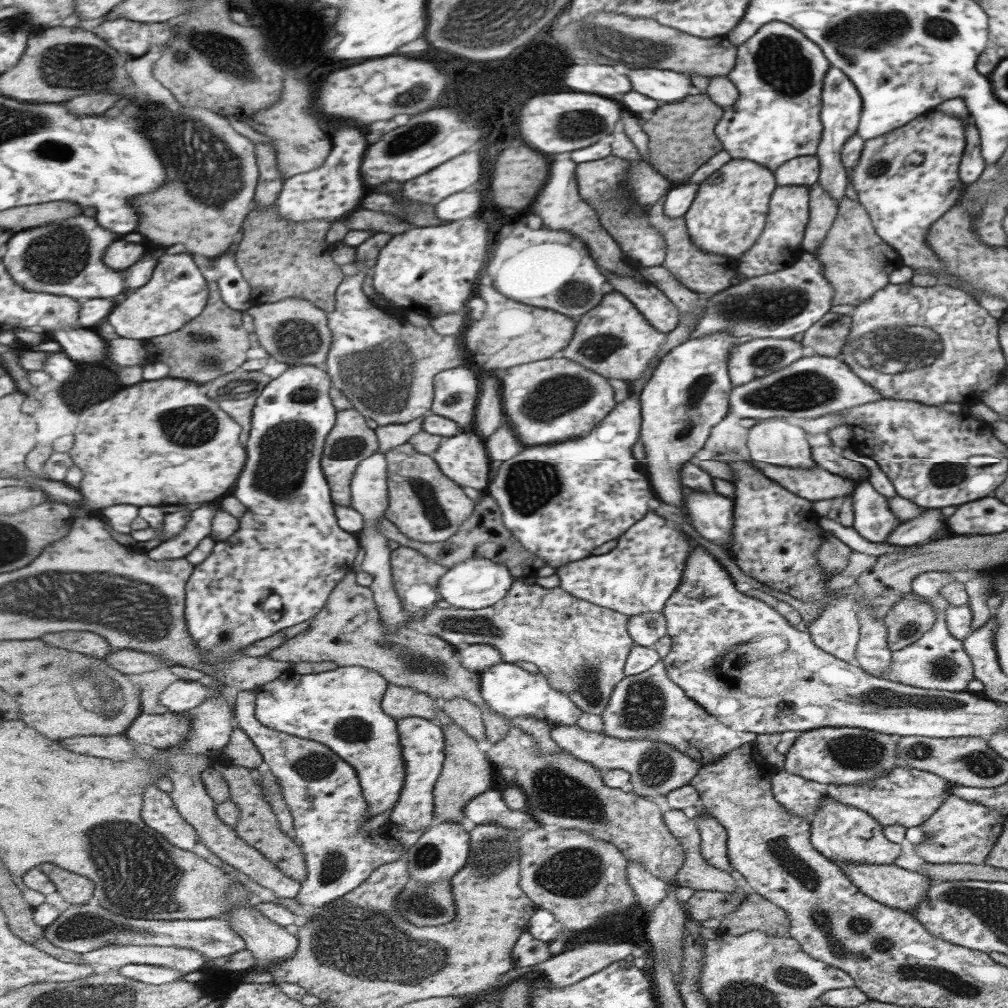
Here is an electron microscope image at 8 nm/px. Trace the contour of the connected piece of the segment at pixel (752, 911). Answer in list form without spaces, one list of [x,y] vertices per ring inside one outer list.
[[[746,893],[744,902],[724,915],[718,926],[725,934],[738,936],[750,930],[762,930],[771,936],[789,936],[790,920],[787,915],[760,894]]]

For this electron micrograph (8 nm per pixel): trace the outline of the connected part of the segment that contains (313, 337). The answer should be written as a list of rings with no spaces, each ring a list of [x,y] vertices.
[[[287,297],[287,300],[271,304],[253,305],[247,311],[253,315],[256,328],[254,333],[262,348],[275,360],[290,367],[314,365],[326,368],[326,360],[334,342],[334,333],[326,310],[319,308],[313,301]]]

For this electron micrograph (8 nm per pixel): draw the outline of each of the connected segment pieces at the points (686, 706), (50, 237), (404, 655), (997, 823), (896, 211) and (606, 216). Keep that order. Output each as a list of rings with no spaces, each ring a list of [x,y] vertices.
[[[661,660],[651,668],[625,677],[611,692],[602,720],[602,732],[616,739],[653,739],[667,743],[700,765],[717,762],[723,755],[753,742],[754,732],[729,728],[711,716],[670,680]]]
[[[73,216],[15,234],[15,238],[11,238],[11,242],[7,244],[9,252],[2,261],[7,264],[7,270],[15,282],[23,284],[22,287],[31,292],[46,292],[59,296],[65,294],[75,298],[115,298],[125,290],[121,274],[115,270],[127,270],[143,258],[141,244],[131,244],[127,240],[115,242],[115,236],[117,234],[103,228],[97,218]]]
[[[353,572],[337,584],[327,598],[327,604],[313,618],[309,630],[287,640],[279,648],[273,648],[265,657],[293,664],[333,661],[341,667],[370,668],[380,672],[392,684],[413,688],[434,699],[466,698],[480,710],[489,707],[479,695],[480,673],[463,667],[458,646],[440,636],[421,634],[411,628],[388,633],[383,628],[373,590],[359,585],[357,578],[358,574]]]
[[[949,795],[946,802],[919,826],[927,835],[929,843],[912,845],[914,852],[926,863],[933,864],[983,864],[989,856],[991,848],[1002,833],[1005,813],[998,812],[997,808],[987,808],[978,802],[963,800],[962,797]]]
[[[935,110],[923,113],[903,127],[863,142],[857,164],[853,167],[852,186],[858,204],[869,214],[877,235],[898,253],[901,264],[911,269],[933,274],[942,271],[942,260],[938,260],[926,244],[927,232],[935,221],[958,204],[966,189],[958,176],[958,167],[965,153],[967,124],[973,124],[972,118],[959,120],[957,116]]]
[[[613,155],[599,160],[580,162],[576,164],[575,174],[579,196],[589,205],[597,215],[600,226],[603,227],[618,244],[620,251],[636,266],[652,267],[661,265],[665,256],[665,241],[657,229],[649,226],[648,216],[637,216],[636,208],[622,197],[618,188],[628,179],[630,162]]]

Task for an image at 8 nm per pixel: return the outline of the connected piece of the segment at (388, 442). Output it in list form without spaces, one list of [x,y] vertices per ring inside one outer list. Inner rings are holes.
[[[427,410],[425,416],[417,418],[413,422],[407,422],[407,424],[377,424],[374,428],[377,440],[379,440],[379,450],[377,451],[387,454],[392,448],[409,443],[411,438],[424,430],[424,418],[433,414],[432,410]]]

